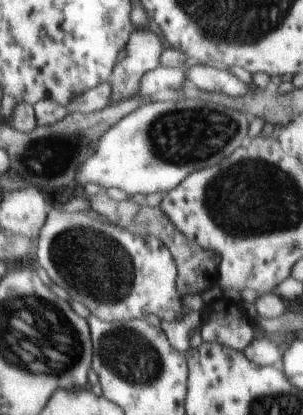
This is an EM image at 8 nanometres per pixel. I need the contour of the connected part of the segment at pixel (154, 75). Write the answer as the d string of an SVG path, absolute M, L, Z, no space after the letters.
M159 66L141 76L138 92L140 95L159 94L165 90L181 90L188 80L183 68Z

